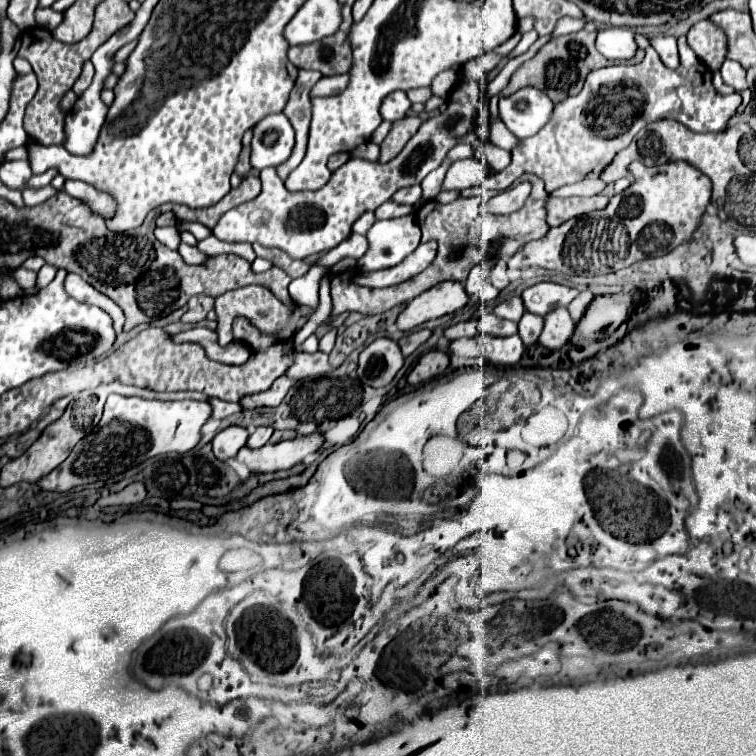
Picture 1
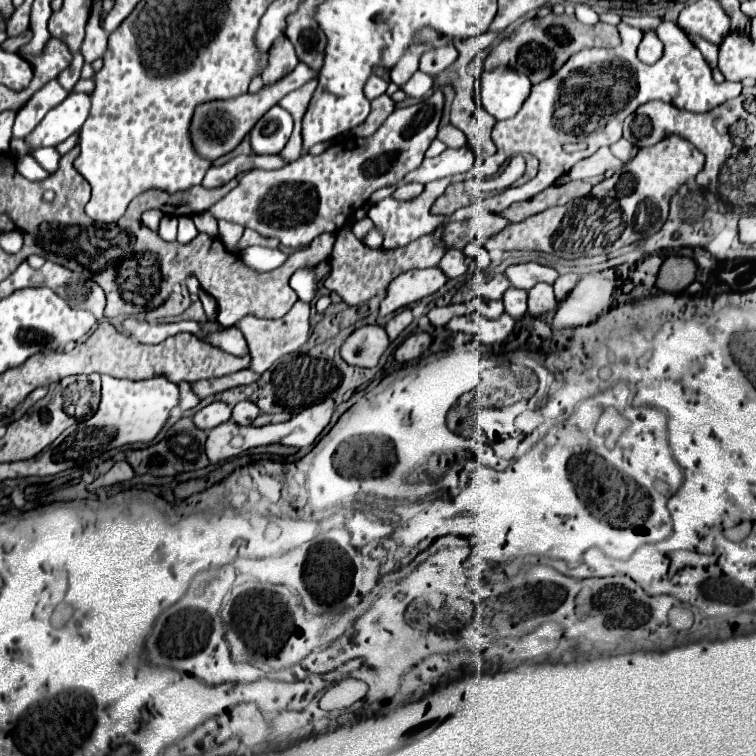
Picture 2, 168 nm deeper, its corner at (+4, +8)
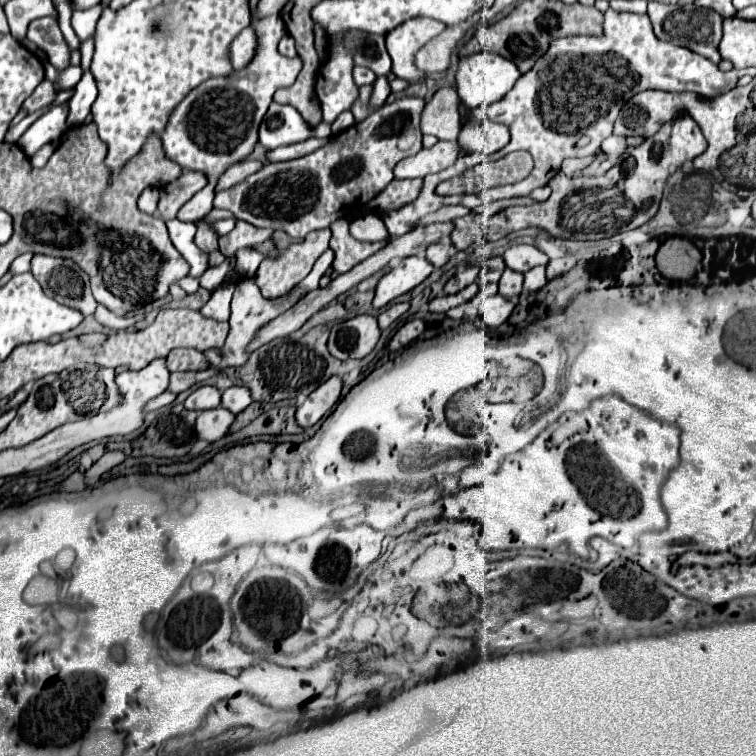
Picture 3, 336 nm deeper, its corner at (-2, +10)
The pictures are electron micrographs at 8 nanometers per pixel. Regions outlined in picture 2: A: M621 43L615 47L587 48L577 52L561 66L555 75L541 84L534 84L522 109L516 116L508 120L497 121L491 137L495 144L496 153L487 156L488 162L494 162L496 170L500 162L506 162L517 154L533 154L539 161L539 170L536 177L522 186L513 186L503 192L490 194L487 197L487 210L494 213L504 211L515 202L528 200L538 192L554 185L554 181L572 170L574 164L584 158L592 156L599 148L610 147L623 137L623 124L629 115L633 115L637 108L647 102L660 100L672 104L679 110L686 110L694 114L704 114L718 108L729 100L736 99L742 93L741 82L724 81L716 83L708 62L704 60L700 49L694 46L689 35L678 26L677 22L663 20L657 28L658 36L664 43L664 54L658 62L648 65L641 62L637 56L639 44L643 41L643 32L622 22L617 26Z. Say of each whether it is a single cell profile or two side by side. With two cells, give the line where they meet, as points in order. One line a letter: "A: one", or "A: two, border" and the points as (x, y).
A: one

